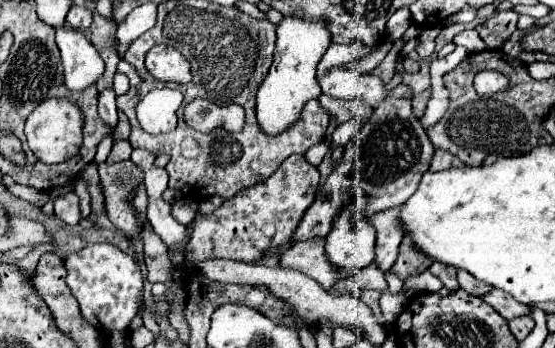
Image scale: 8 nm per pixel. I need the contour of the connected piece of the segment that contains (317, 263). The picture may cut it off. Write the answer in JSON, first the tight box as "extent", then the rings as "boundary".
{"extent":[281,241,339,289],"boundary":[[[295,241],[283,255],[281,267],[295,267],[323,285],[323,289],[331,289],[335,281],[339,281],[339,273],[335,273],[335,265],[327,261],[325,241]]]}

